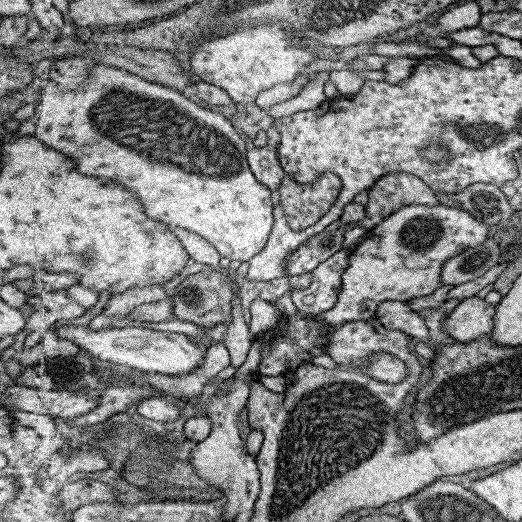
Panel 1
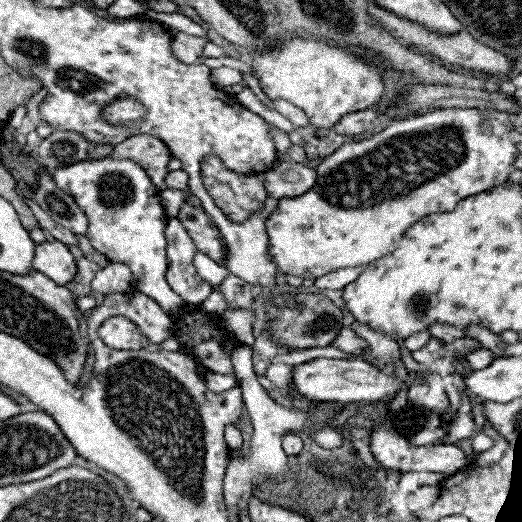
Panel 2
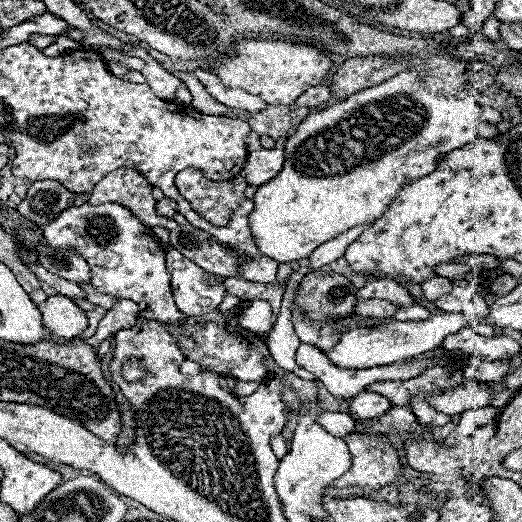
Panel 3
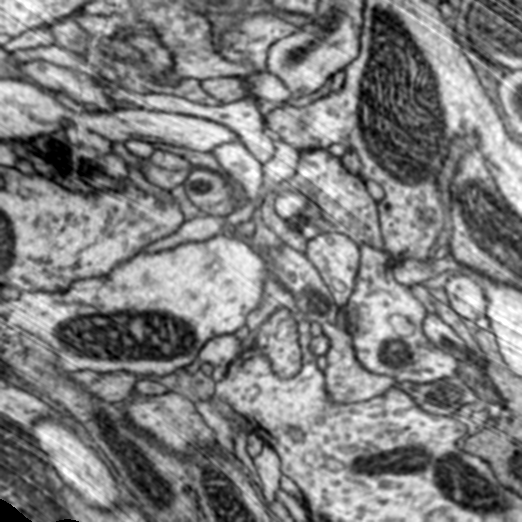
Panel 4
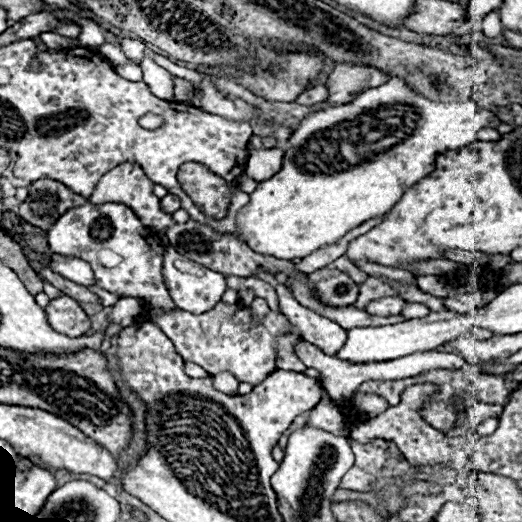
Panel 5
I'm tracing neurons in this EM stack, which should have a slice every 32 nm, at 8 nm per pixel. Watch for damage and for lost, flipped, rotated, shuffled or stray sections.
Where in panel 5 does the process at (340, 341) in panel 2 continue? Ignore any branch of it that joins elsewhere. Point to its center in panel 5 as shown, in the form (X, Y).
(387, 307)

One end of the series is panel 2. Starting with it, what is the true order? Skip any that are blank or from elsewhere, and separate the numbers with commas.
2, 1, 3, 4, 5

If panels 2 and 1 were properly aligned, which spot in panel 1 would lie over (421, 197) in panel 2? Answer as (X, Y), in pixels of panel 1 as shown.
(128, 162)

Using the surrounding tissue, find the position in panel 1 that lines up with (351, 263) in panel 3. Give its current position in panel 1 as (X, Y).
(180, 263)

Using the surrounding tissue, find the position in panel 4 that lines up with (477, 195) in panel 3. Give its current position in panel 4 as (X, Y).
(50, 244)

